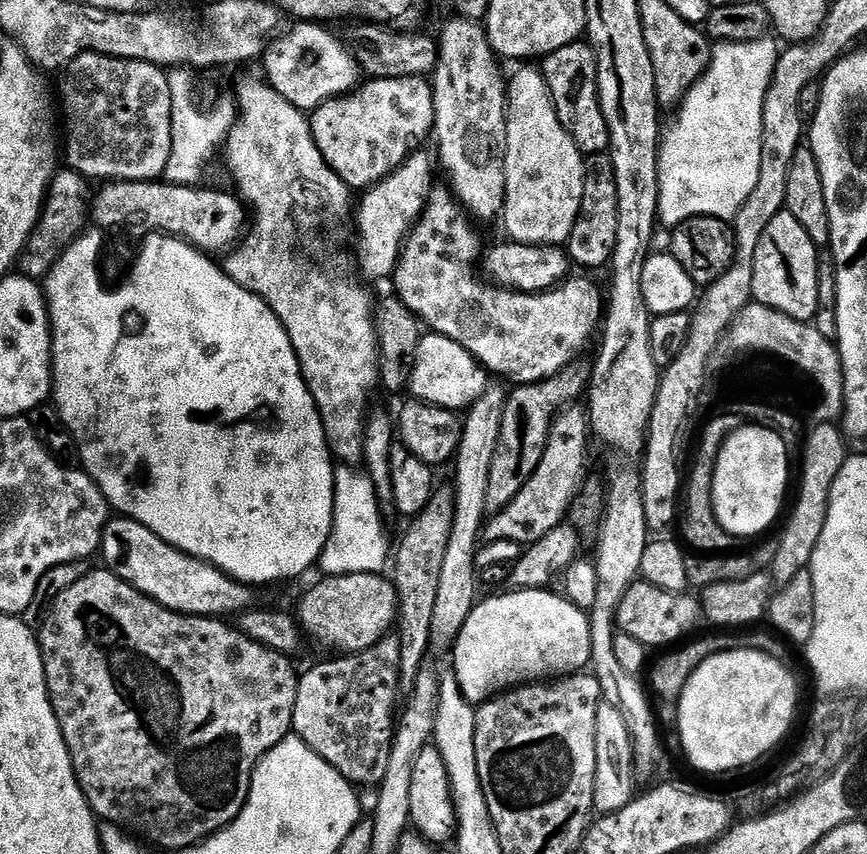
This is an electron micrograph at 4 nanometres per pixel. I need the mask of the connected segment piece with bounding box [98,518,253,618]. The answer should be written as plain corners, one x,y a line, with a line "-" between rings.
112,518
104,525
104,533
100,535
99,555
104,555
104,560
109,569
121,576
127,584
133,584
143,596
157,600
162,606
166,606
175,612
187,612
189,616
221,617
222,612
239,613
247,609
253,603
253,589
249,585
233,580
227,572
221,572
219,568
209,564
207,560
200,560
197,556
188,556
173,546
167,544
158,534
154,534
146,526
142,526
137,520
127,518

